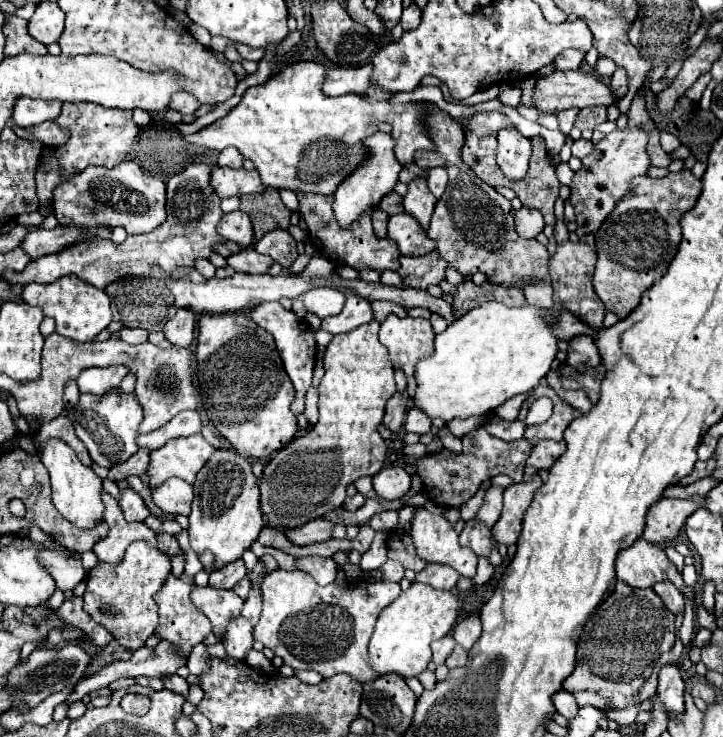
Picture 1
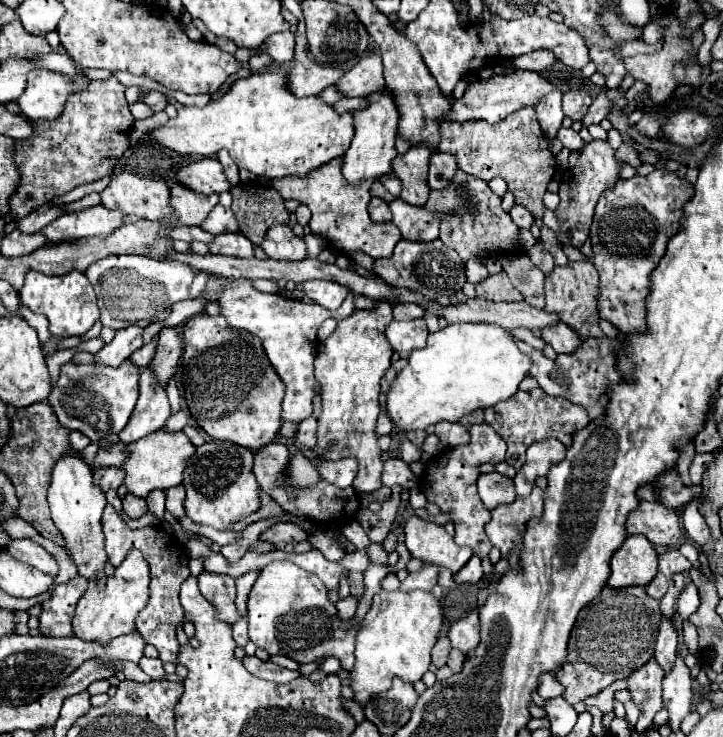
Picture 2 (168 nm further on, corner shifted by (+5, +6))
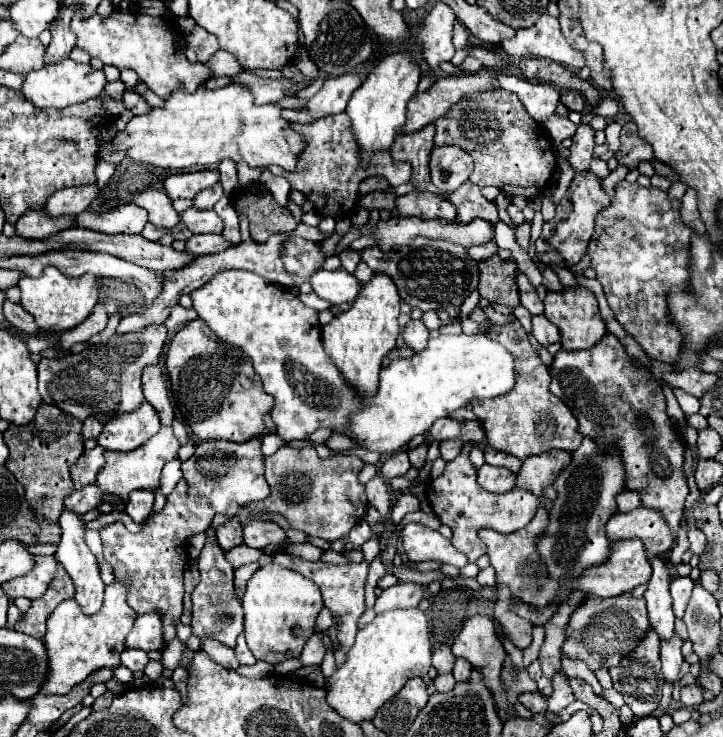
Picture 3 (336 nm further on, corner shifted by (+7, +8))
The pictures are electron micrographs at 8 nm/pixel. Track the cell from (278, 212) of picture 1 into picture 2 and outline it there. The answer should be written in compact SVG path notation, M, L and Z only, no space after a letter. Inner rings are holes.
M236 185L232 193L232 211L238 219L240 231L254 243L260 245L266 229L288 223L288 211L284 199L272 187L258 185Z

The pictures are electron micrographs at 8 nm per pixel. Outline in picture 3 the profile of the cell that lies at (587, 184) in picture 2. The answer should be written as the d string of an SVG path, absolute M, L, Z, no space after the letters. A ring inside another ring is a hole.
M590 169L584 173L576 173L566 195L562 197L562 201L556 207L556 215L552 221L546 221L542 227L542 235L536 239L536 253L544 263L556 265L556 267L572 267L576 265L588 247L588 241L592 237L594 231L594 217L596 211L600 211L602 207L608 207L610 203L610 195L604 193L600 177L596 173L592 173Z

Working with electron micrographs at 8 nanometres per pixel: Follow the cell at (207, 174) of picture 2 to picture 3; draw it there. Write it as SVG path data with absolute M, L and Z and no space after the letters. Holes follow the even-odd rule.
M202 169L202 171L188 171L170 175L164 181L164 191L170 199L194 199L194 195L202 189L208 189L218 183L216 169Z

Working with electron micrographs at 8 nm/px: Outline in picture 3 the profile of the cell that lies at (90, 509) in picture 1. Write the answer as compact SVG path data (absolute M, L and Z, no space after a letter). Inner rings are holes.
M64 509L60 519L58 519L58 525L62 529L62 541L58 545L58 551L54 553L54 557L58 557L58 561L62 563L62 567L66 569L66 573L72 577L74 585L76 585L76 595L74 599L80 603L82 611L86 611L88 615L100 611L102 607L102 601L104 601L104 583L100 579L100 571L98 571L98 563L96 563L96 557L92 555L92 551L88 549L86 541L84 541L84 533L86 533L86 523L84 519L70 511L70 509Z

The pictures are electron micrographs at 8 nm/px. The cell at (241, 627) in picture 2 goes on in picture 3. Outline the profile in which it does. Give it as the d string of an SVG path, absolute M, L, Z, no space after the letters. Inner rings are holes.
M244 635L238 637L238 645L236 645L234 651L236 651L236 659L238 659L242 665L254 665L254 663L256 663L254 655L250 653L250 649L248 649L248 645L246 645Z

